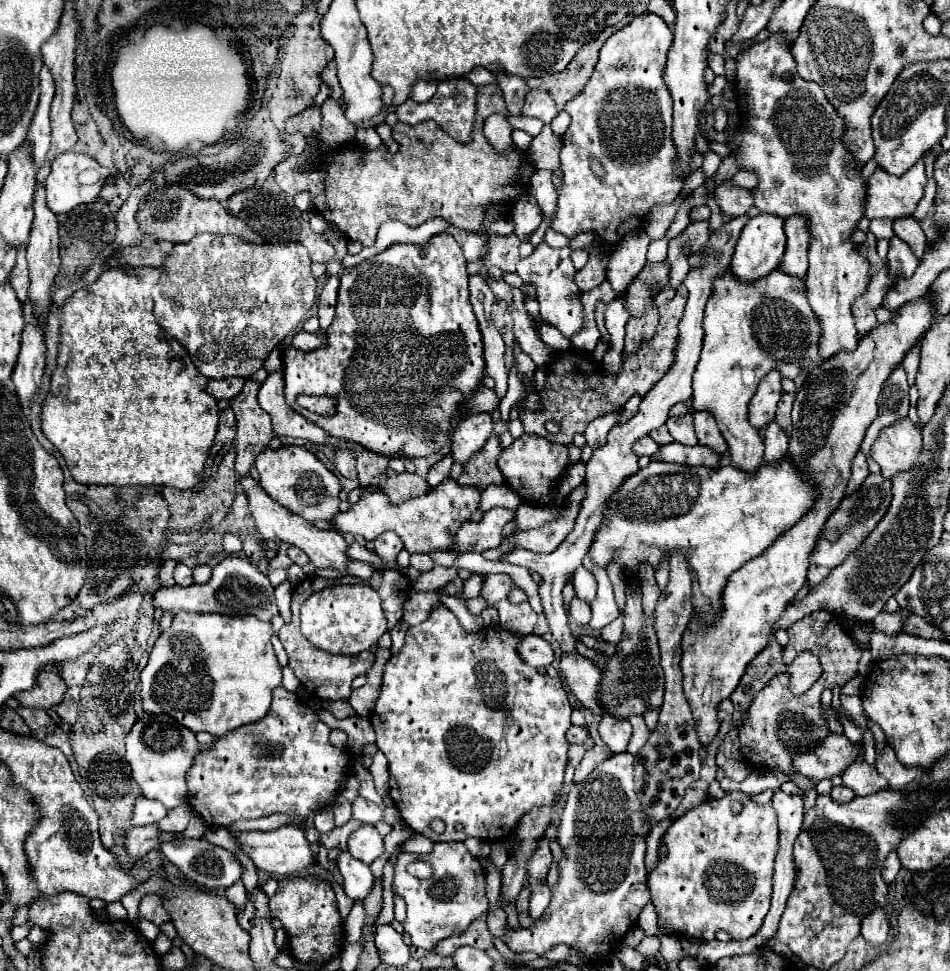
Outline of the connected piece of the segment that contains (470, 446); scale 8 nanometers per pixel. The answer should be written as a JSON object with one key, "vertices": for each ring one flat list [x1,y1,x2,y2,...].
{"vertices":[[487,412,473,414,461,420,459,428,455,428,455,436,451,436,451,456,455,462,467,464,467,460,485,446,487,438,493,432,493,418]]}

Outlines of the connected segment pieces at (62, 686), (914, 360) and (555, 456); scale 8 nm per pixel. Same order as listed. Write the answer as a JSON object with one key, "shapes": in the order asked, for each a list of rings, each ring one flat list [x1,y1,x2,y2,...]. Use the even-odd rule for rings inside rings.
{"shapes":[[[49,670,39,674,39,686,31,688,31,692,19,692,15,698,27,708,51,708,63,700,65,692,67,684,61,674,57,670]],[[917,346,907,352,907,356,905,356,905,360,901,362,901,366,903,366,905,372,907,372,909,384,913,384,913,382,915,382,915,374,917,374,917,366,919,366,919,348,917,348]],[[523,434,503,452,503,456,499,456,499,468,505,476,505,482,513,492,517,492,521,502,531,506,549,506,557,494,561,478,567,474,571,464,567,460,567,446,555,444,541,436]]]}

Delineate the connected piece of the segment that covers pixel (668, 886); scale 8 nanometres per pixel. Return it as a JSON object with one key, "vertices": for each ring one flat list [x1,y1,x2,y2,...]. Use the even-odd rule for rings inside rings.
{"vertices":[[743,792,725,794,721,800,709,798,677,818,661,842,665,846,665,856,657,860,657,866,651,872,647,872,647,888,657,910,659,936,675,934,685,940,713,940,719,930,725,930,733,940,747,940,757,934,769,912,771,868,777,852,777,828,771,804,755,804],[733,800,743,804,739,814,731,812]]}

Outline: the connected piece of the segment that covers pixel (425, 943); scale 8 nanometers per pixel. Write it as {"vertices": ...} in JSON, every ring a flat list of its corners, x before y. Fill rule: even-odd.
{"vertices":[[439,842,429,854,399,854,393,892,399,894,407,904,407,918,403,922,405,932,411,936,415,946,425,948,427,952,433,952,441,940,463,934,469,924,475,922,481,914,485,914,489,908,485,872,473,872,473,856,463,842],[415,858,425,860,433,866,435,874,431,876,431,880,413,878,405,870,405,866]]}

